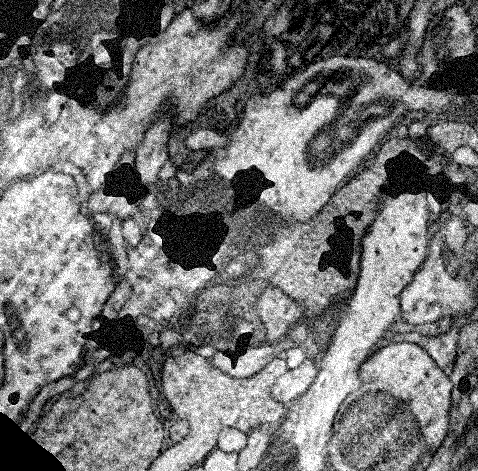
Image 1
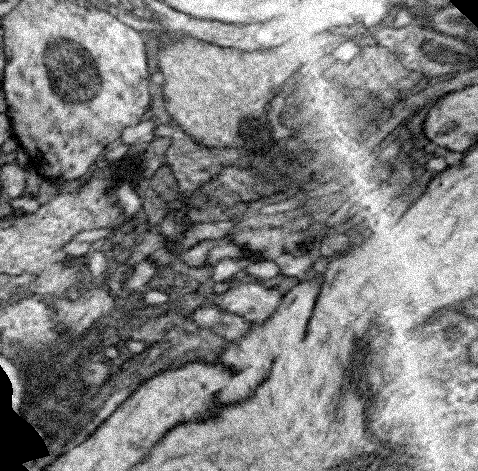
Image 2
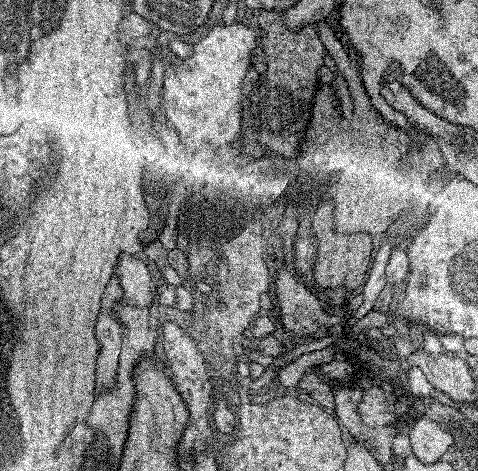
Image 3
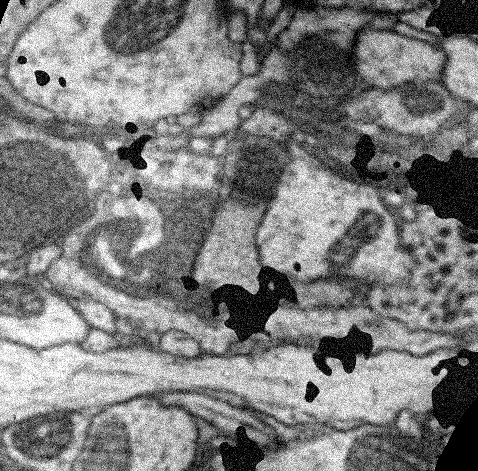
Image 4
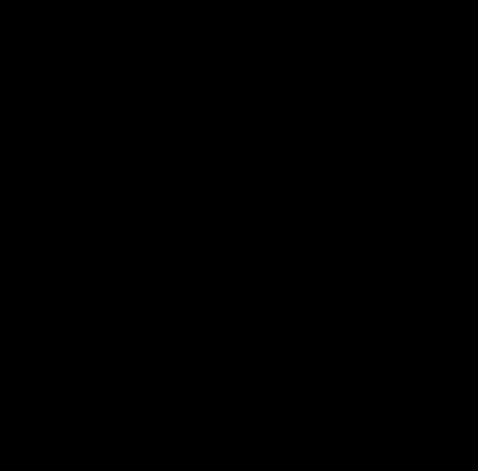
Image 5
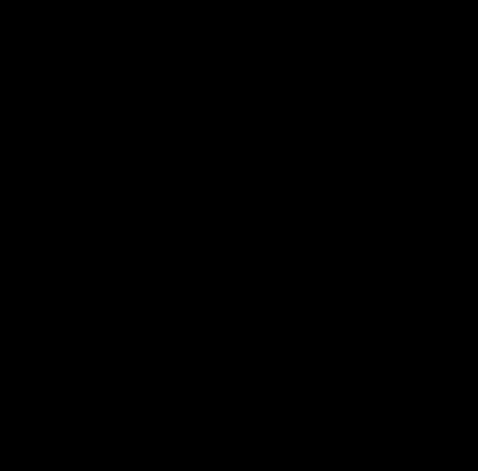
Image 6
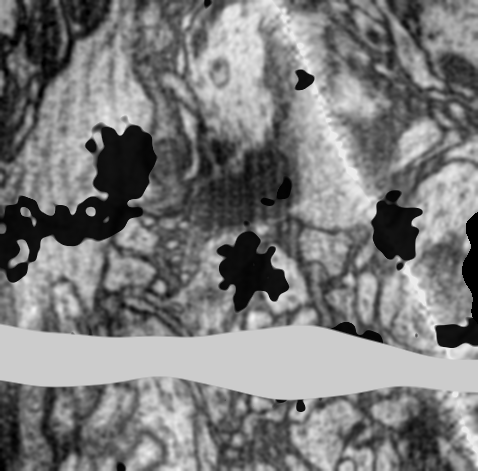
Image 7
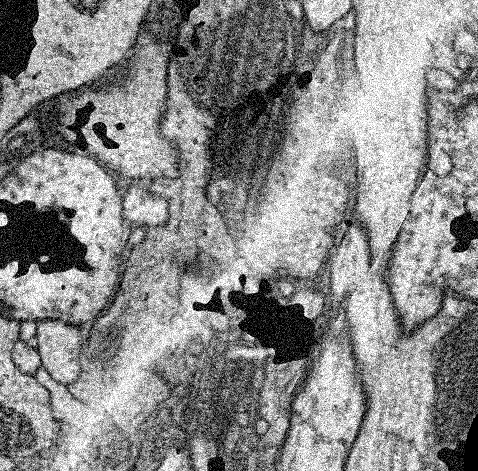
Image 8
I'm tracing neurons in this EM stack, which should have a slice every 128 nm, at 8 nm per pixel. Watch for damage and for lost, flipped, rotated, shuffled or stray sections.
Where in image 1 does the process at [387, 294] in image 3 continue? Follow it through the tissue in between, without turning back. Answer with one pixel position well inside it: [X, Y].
[207, 399]

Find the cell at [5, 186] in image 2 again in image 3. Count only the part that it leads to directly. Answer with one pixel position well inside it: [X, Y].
[432, 345]

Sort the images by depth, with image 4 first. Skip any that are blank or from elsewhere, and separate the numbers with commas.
4, 1, 7, 3, 2, 8

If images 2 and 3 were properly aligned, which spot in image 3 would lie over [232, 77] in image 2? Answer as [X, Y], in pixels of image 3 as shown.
[377, 139]

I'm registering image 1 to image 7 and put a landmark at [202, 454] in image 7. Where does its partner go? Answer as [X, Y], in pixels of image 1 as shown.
[81, 346]

